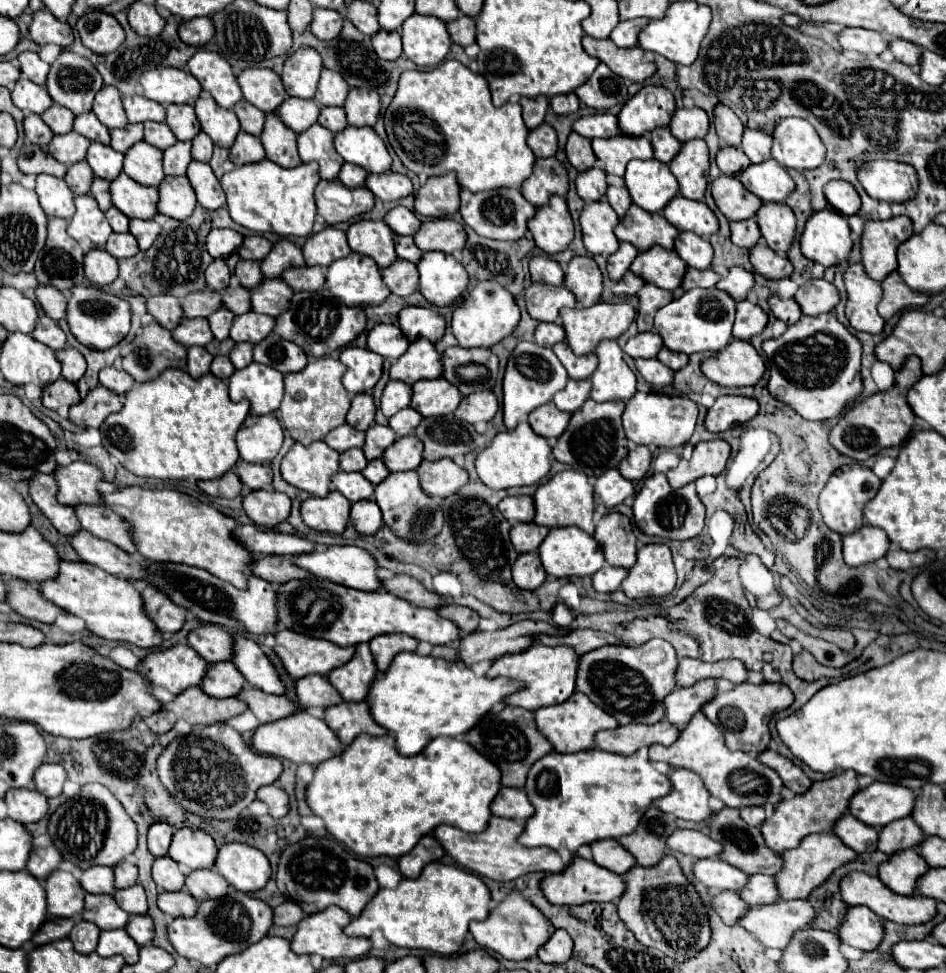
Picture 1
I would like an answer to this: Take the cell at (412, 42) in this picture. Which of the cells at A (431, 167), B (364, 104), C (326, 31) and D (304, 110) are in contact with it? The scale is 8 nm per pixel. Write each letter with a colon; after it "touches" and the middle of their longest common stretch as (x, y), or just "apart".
A: touches (432, 67)
B: apart
C: apart
D: apart

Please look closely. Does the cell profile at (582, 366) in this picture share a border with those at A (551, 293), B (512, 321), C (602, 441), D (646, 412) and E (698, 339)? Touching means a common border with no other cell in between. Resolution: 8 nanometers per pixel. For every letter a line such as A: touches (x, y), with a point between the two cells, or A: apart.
A: apart
B: apart
C: apart
D: apart
E: apart

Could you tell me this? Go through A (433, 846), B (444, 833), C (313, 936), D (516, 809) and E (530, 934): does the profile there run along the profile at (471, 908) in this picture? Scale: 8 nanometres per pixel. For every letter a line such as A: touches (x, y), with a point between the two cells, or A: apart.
A: touches (421, 870)
B: touches (469, 871)
C: touches (352, 936)
D: apart
E: touches (480, 920)

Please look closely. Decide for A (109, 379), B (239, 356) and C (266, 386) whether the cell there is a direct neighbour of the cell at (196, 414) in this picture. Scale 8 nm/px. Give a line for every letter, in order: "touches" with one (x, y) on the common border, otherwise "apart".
A: touches (129, 389)
B: apart
C: touches (238, 400)

